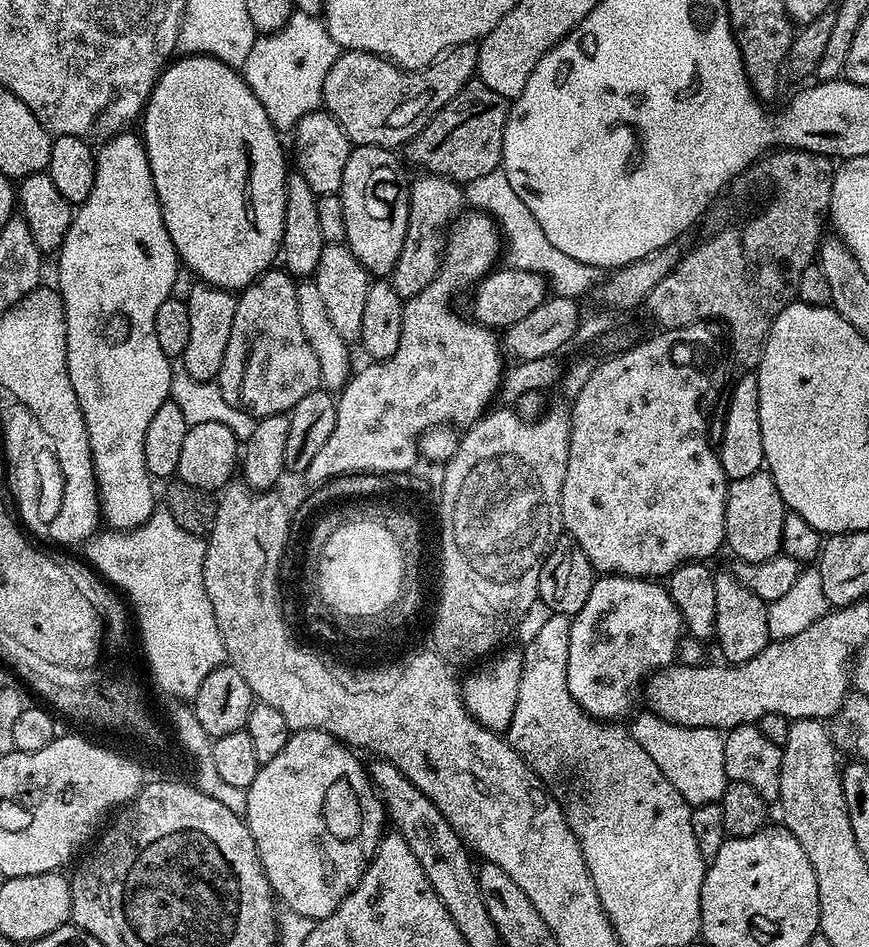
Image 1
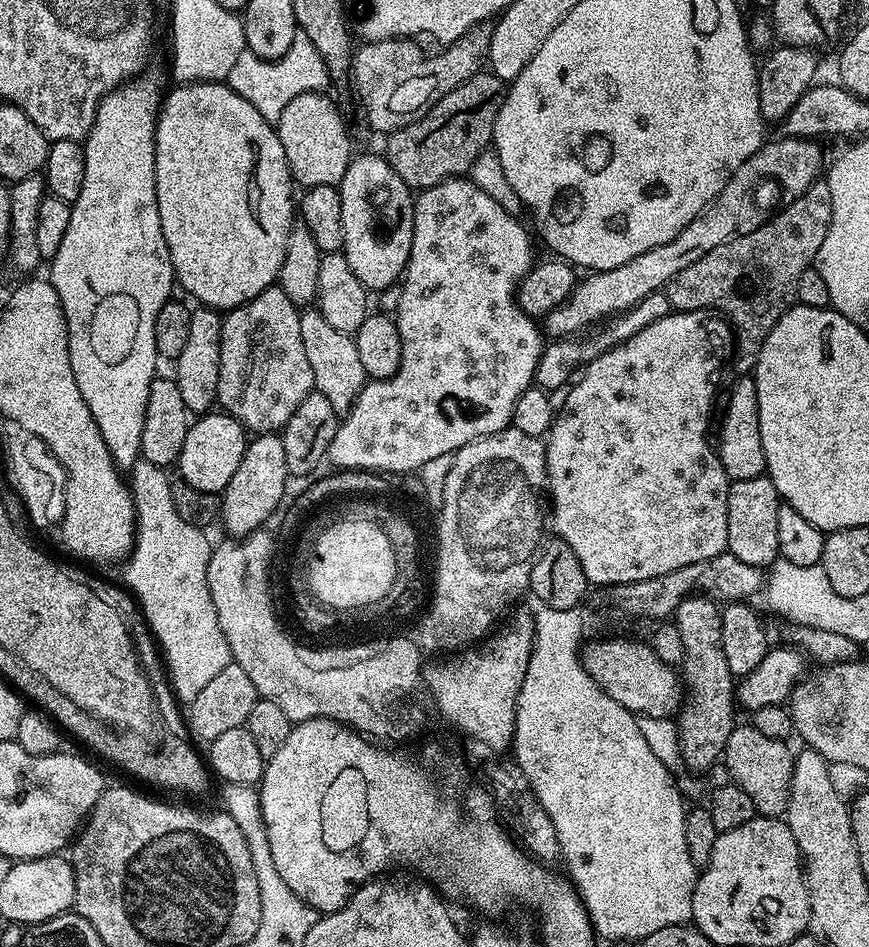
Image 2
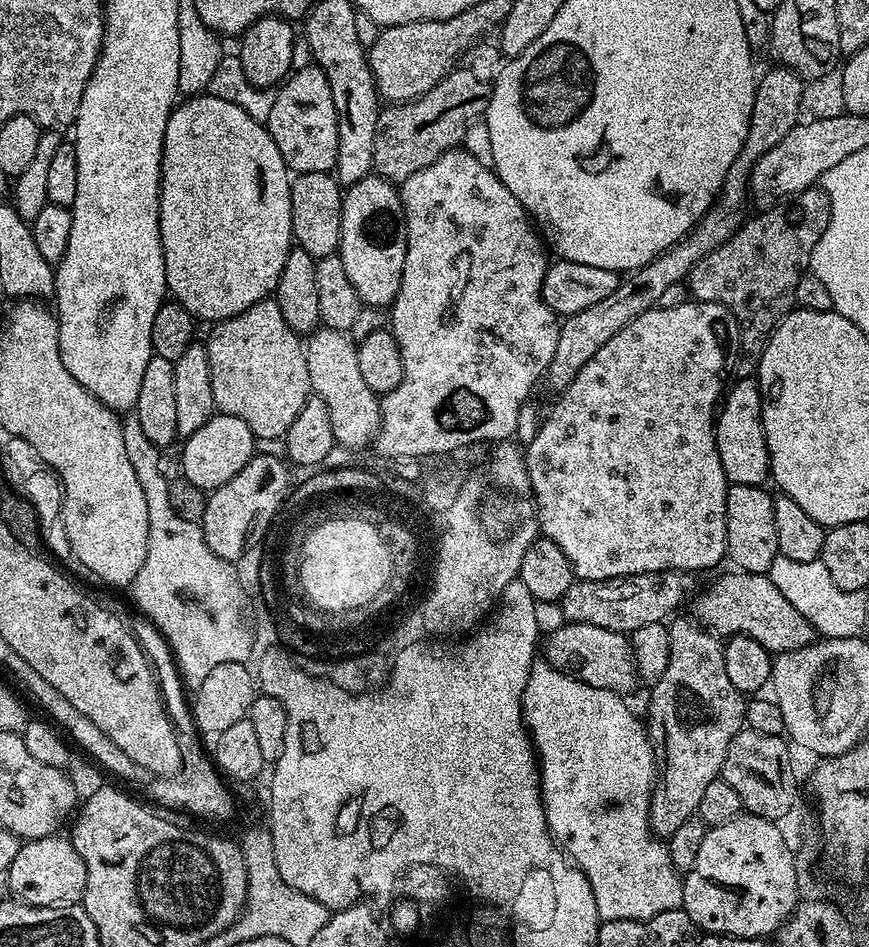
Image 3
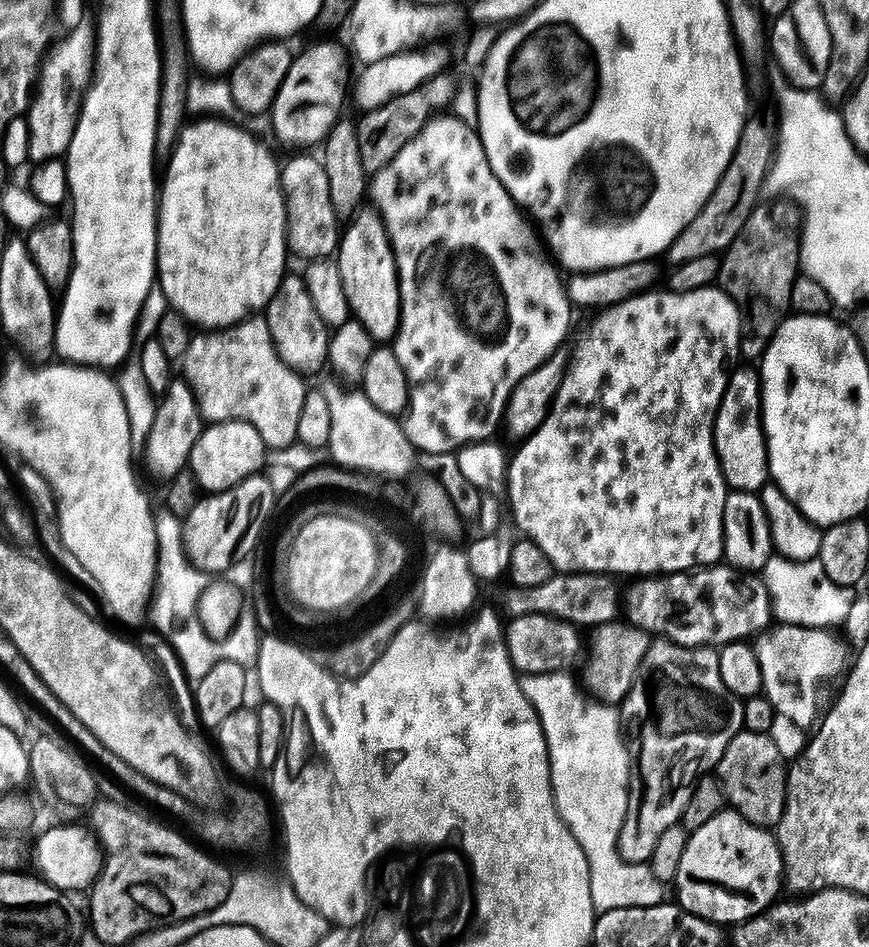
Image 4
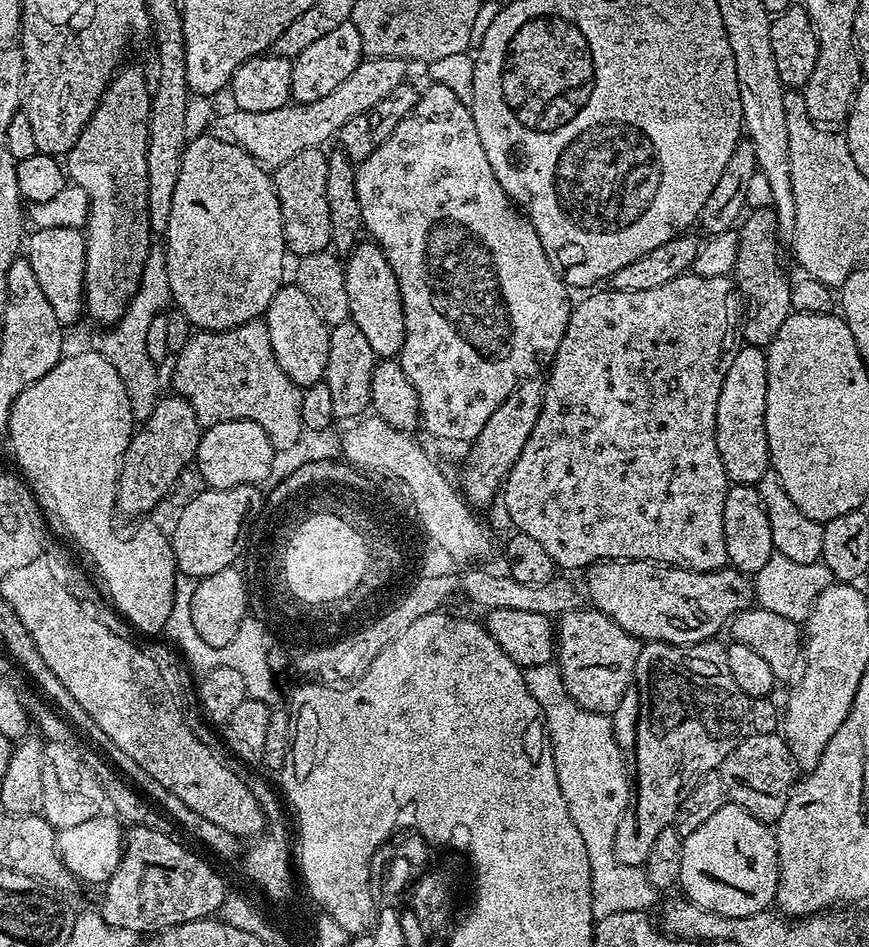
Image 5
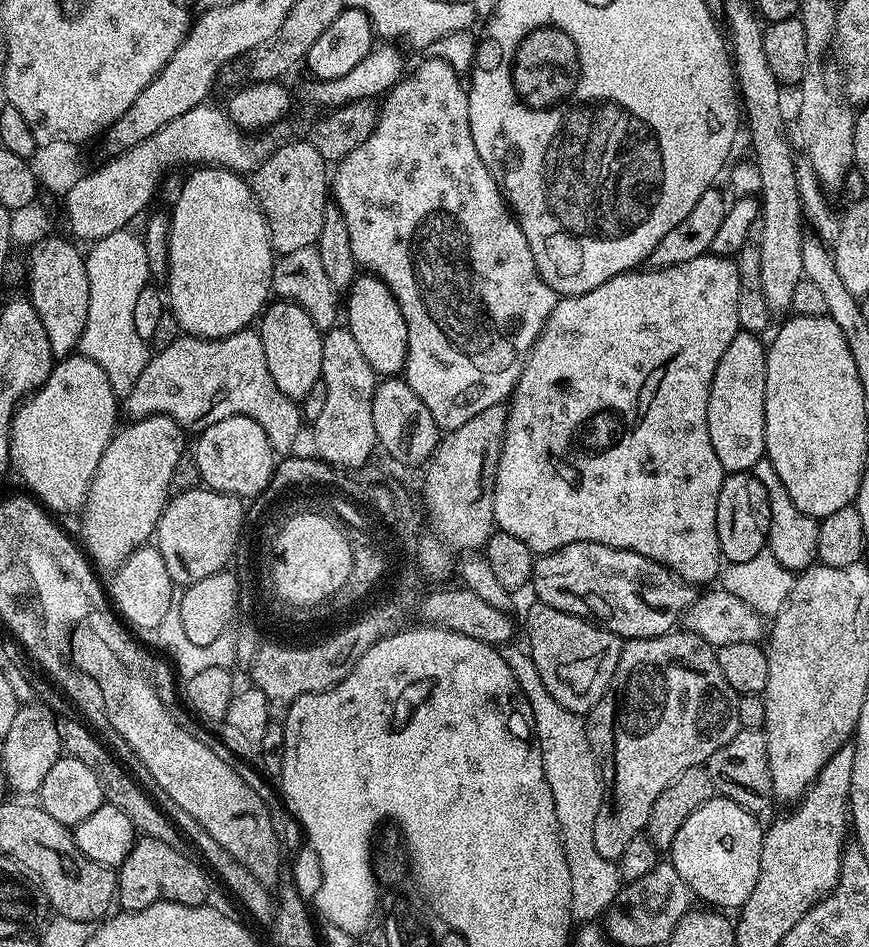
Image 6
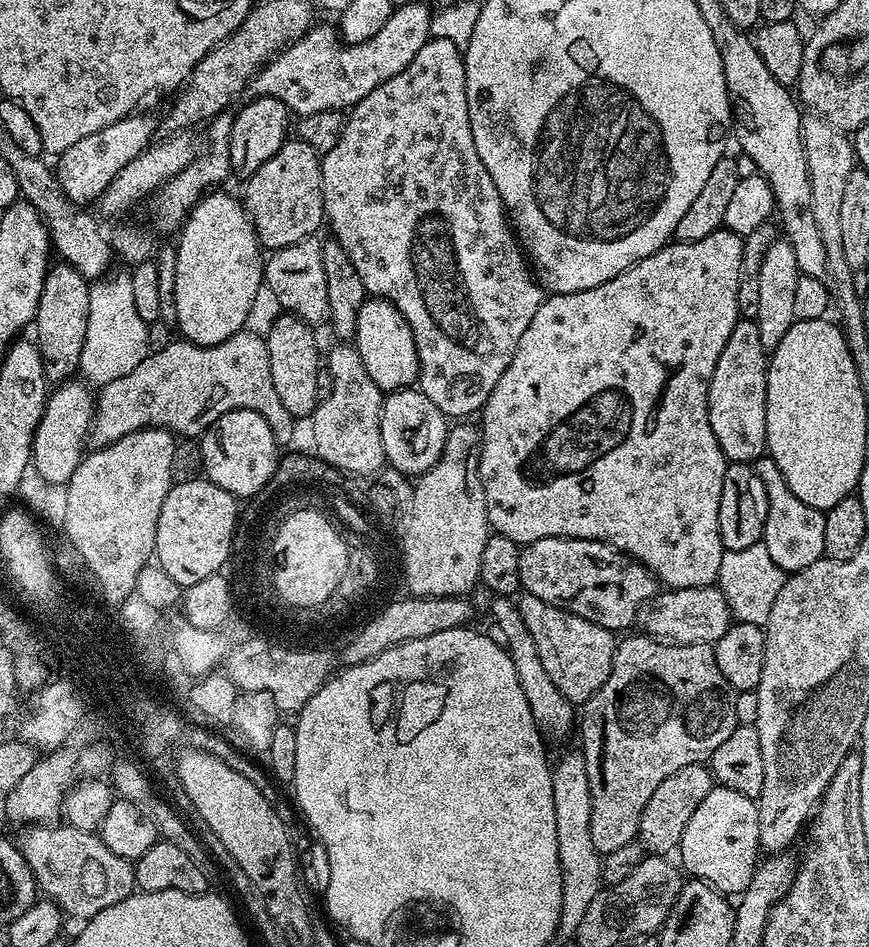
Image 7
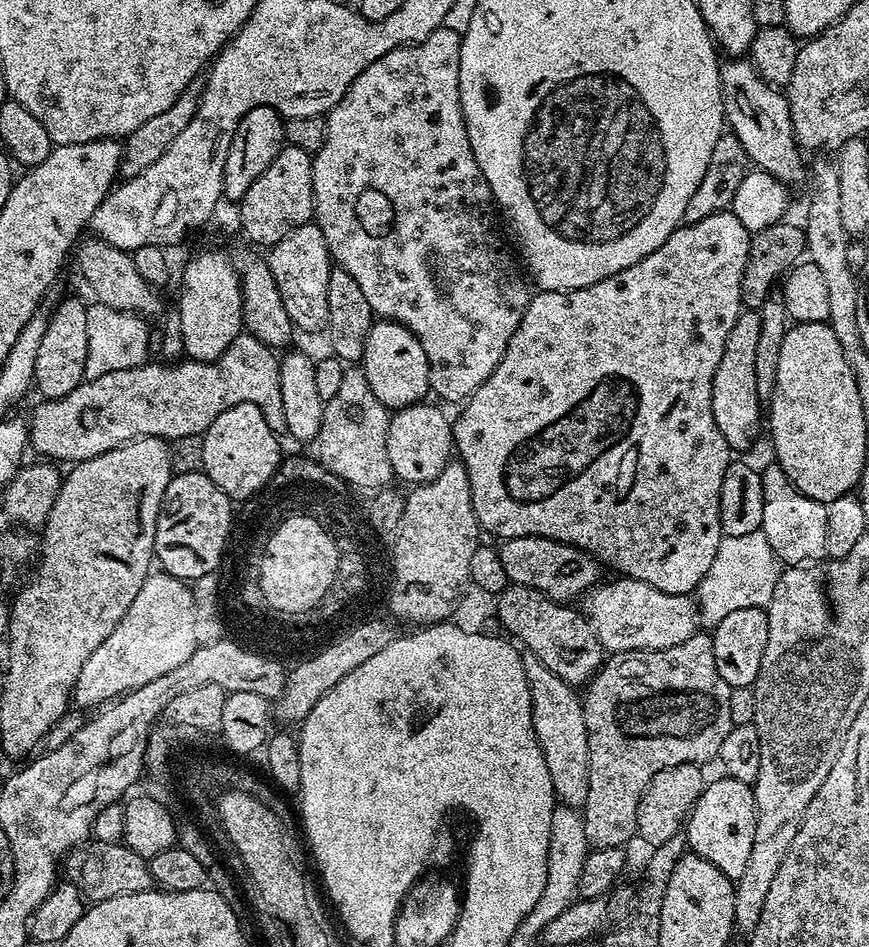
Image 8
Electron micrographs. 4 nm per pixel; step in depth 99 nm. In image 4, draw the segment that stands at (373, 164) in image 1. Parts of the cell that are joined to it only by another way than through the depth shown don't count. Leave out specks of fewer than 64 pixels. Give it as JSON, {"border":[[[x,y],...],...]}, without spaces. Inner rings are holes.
{"border":[[[361,207],[360,211],[347,221],[334,259],[342,274],[342,288],[346,290],[351,315],[360,321],[373,341],[391,341],[396,331],[400,329],[400,274],[396,269],[396,255],[392,249],[392,240],[388,237],[388,228],[375,207]]]}

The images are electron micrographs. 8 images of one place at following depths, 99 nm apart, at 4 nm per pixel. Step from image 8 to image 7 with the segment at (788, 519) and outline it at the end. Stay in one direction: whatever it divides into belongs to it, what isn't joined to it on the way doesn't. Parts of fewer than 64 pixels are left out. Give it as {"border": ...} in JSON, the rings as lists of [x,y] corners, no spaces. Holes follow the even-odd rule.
{"border":[[[770,455],[759,456],[754,462],[756,477],[762,482],[768,499],[766,510],[766,526],[762,543],[770,558],[778,562],[780,569],[786,574],[806,570],[806,566],[814,566],[814,562],[825,559],[824,543],[826,542],[826,518],[824,512],[814,506],[806,506],[790,486],[786,486],[786,478],[782,478],[782,470],[778,470],[778,462]]]}

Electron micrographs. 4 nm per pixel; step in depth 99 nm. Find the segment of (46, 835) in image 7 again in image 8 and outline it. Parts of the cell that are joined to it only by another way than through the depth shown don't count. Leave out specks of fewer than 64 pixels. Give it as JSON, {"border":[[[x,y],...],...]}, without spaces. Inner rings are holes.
{"border":[[[101,840],[85,843],[79,848],[73,848],[67,853],[62,864],[62,872],[66,875],[67,883],[72,884],[85,901],[96,903],[106,898],[118,897],[126,893],[142,893],[155,887],[155,880],[148,869],[148,860],[134,854],[122,842],[107,844]]]}

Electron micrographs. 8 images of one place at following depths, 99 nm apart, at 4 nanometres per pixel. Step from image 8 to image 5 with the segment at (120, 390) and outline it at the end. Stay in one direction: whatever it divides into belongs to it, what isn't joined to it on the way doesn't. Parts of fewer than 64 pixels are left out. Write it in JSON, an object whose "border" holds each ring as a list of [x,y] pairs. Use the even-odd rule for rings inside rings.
{"border":[[[263,319],[251,320],[226,332],[197,331],[189,336],[186,346],[175,353],[174,360],[175,395],[190,405],[196,412],[196,421],[202,426],[227,420],[258,422],[277,453],[290,451],[299,442],[300,435],[305,435],[300,392],[278,366]]]}

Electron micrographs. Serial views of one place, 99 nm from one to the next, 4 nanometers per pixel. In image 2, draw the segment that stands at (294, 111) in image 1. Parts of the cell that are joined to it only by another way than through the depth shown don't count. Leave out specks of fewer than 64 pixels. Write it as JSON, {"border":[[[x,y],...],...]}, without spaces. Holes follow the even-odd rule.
{"border":[[[298,30],[290,49],[286,50],[286,54],[278,60],[260,59],[252,51],[245,48],[241,54],[238,54],[238,59],[234,62],[232,70],[230,70],[228,75],[227,83],[242,98],[246,98],[266,118],[268,124],[274,126],[278,118],[281,117],[282,111],[298,94],[325,91],[327,84],[330,84],[331,80],[331,75],[326,70],[325,62],[322,61],[322,56],[319,54],[317,47],[314,46],[314,42],[311,42],[304,32]]]}

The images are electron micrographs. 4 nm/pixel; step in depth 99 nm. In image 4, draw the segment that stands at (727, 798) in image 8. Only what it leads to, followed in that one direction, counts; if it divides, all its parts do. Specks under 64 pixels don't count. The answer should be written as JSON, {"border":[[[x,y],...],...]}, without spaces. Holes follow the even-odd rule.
{"border":[[[721,810],[714,814],[714,818],[710,818],[710,822],[702,822],[702,826],[691,829],[686,850],[682,850],[682,862],[678,862],[674,900],[691,916],[698,916],[717,926],[731,926],[767,913],[780,888],[782,892],[783,884],[784,855],[780,853],[780,843],[776,841],[775,835],[767,828],[751,824],[738,811]]]}

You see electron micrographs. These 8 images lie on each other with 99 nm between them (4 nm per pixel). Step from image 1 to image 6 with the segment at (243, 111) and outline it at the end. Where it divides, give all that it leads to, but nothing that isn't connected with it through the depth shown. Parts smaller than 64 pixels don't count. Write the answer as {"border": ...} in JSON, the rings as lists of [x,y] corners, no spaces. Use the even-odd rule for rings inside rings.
{"border":[[[200,166],[195,169],[196,172],[180,188],[180,193],[176,196],[176,205],[170,208],[172,229],[169,236],[169,266],[166,283],[168,283],[168,292],[166,288],[166,304],[170,309],[172,316],[180,323],[181,333],[189,336],[198,336],[202,340],[217,340],[223,336],[229,336],[235,332],[245,331],[248,324],[257,319],[263,313],[266,305],[269,303],[272,291],[272,271],[277,262],[277,257],[272,251],[272,239],[268,223],[264,217],[264,212],[260,209],[260,204],[256,200],[256,193],[252,191],[251,183],[241,173],[231,172],[228,168],[219,166]]]}

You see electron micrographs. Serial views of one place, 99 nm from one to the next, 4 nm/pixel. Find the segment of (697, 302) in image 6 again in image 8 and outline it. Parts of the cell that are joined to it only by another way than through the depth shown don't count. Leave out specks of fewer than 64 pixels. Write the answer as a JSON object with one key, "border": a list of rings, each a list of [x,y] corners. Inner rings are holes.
{"border":[[[725,210],[710,214],[710,218],[702,218],[702,222],[681,223],[674,234],[654,250],[654,254],[646,254],[646,258],[634,262],[634,266],[618,270],[618,274],[610,274],[610,278],[602,278],[602,282],[569,292],[537,291],[529,299],[526,314],[522,314],[522,322],[518,322],[518,330],[514,330],[514,338],[510,338],[510,346],[506,346],[502,362],[498,362],[494,374],[490,374],[490,378],[486,378],[486,382],[482,382],[482,386],[463,401],[460,417],[455,417],[452,426],[454,452],[459,463],[466,466],[474,514],[487,535],[489,532],[499,538],[550,538],[581,548],[595,556],[601,565],[609,564],[616,571],[613,573],[646,582],[654,586],[654,590],[683,596],[695,593],[702,578],[706,578],[706,570],[710,570],[722,539],[722,478],[726,478],[726,470],[733,463],[734,452],[726,438],[722,438],[718,422],[714,422],[712,383],[714,370],[718,370],[718,362],[722,362],[722,350],[726,350],[726,338],[742,311],[740,287],[751,245],[746,226],[738,222],[732,211]]]}

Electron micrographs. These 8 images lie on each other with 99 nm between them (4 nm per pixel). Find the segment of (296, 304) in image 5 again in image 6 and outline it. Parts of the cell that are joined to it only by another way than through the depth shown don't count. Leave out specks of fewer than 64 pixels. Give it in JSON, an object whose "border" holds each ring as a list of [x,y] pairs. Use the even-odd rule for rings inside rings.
{"border":[[[277,299],[269,303],[259,317],[258,331],[262,338],[262,350],[266,350],[266,366],[270,366],[270,378],[274,378],[282,394],[302,402],[306,394],[310,394],[314,382],[321,380],[324,341],[322,329],[314,326],[310,314],[306,314],[302,306],[292,304],[288,300]]]}

